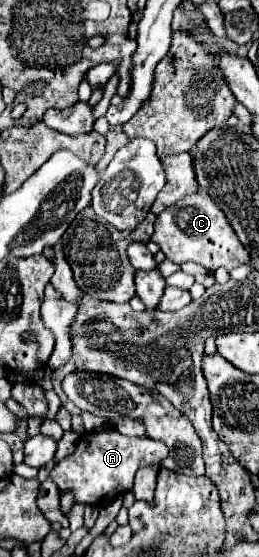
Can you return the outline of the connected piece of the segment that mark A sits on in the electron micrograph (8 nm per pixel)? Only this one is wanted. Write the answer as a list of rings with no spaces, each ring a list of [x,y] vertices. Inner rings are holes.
[[[115,429],[103,431],[87,431],[79,435],[77,449],[55,463],[49,471],[49,479],[57,485],[59,493],[73,493],[75,503],[83,505],[101,505],[117,495],[131,491],[135,473],[147,465],[161,465],[167,457],[167,445],[163,441],[155,441],[149,437],[127,437]]]

